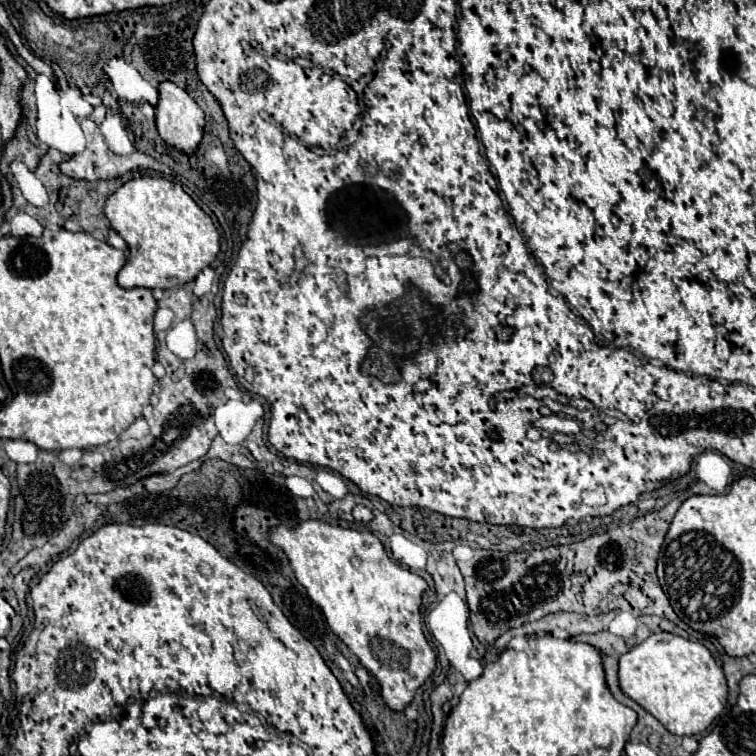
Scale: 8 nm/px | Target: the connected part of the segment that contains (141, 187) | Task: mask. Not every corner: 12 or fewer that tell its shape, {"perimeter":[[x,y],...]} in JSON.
{"perimeter":[[166,178],[106,200],[128,244],[122,288],[182,286],[210,266],[210,216]]}

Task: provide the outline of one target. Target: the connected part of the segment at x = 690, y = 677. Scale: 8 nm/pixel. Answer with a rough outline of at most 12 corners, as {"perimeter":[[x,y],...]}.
{"perimeter":[[658,632],[620,656],[626,696],[704,732],[728,688],[710,650]]}

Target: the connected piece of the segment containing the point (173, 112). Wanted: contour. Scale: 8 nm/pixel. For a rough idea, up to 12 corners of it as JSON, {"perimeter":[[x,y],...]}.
{"perimeter":[[174,82],[158,84],[156,126],[186,154],[202,140],[204,112]]}

